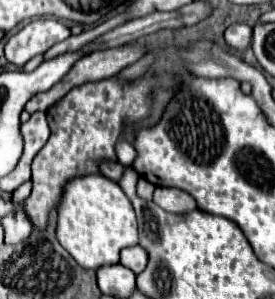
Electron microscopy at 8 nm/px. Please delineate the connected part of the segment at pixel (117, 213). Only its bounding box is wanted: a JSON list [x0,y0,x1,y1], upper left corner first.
[56,174,138,270]

